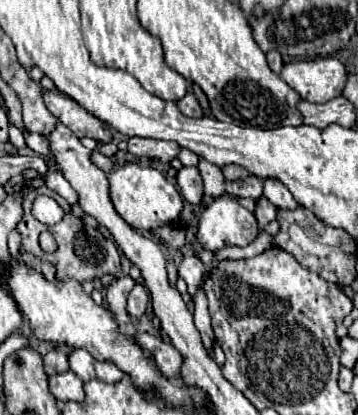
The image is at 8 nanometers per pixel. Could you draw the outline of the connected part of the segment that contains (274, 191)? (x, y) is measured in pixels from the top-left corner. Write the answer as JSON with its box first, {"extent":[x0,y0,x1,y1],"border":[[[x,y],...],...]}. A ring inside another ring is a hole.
{"extent":[263,180,299,210],"border":[[[265,180],[265,190],[263,196],[275,204],[279,210],[295,210],[295,206],[299,206],[299,202],[295,202],[293,194],[277,180]]]}

